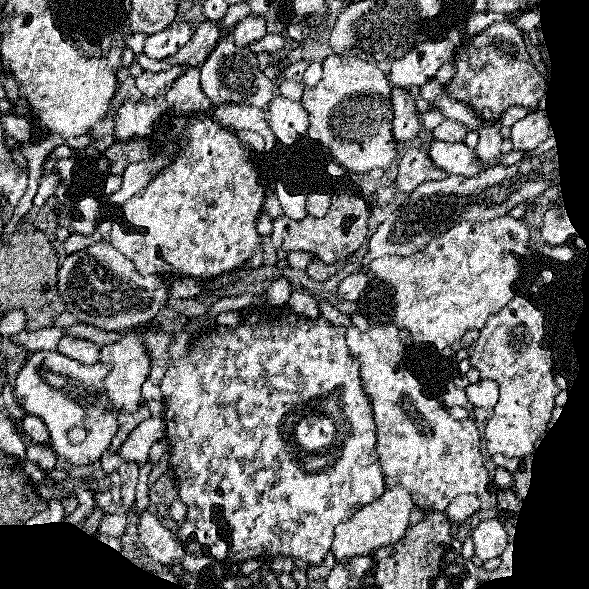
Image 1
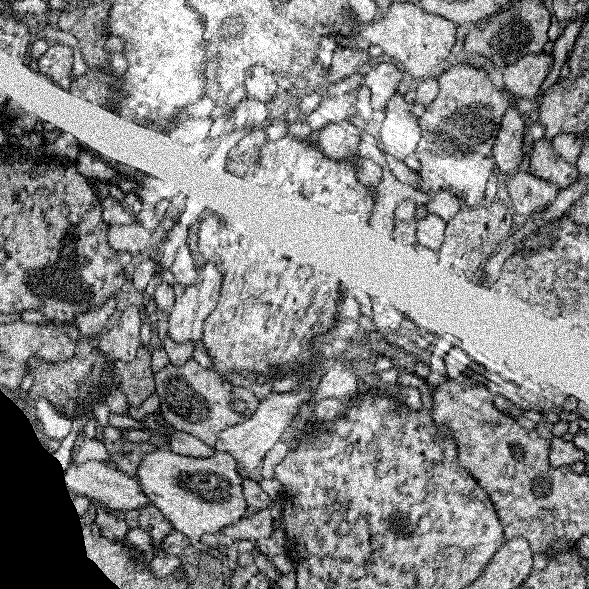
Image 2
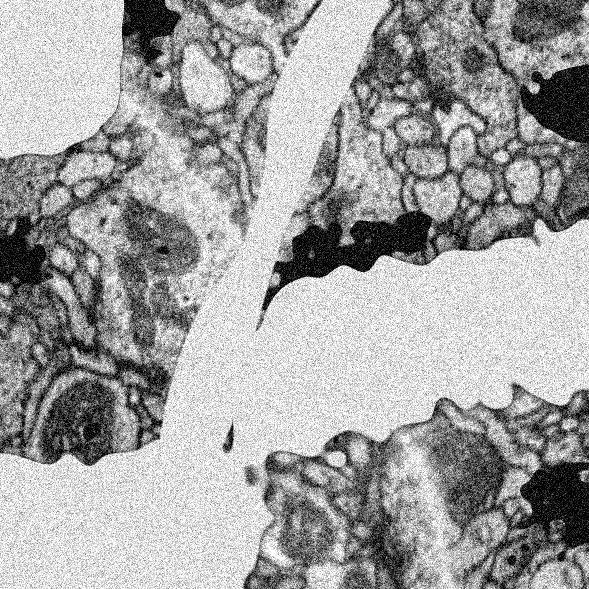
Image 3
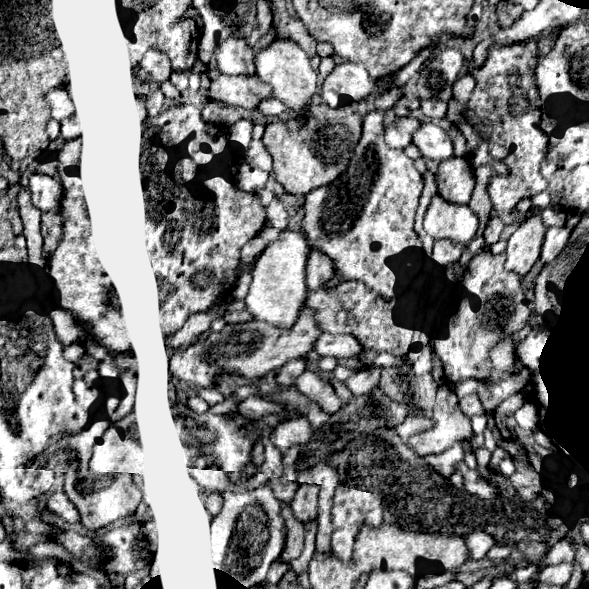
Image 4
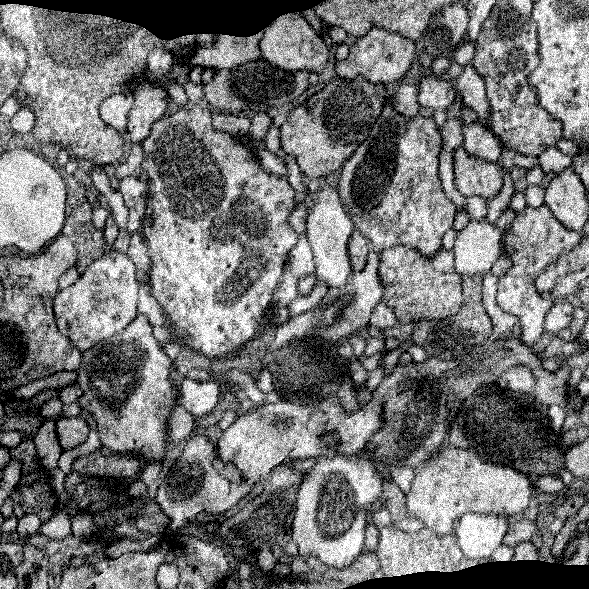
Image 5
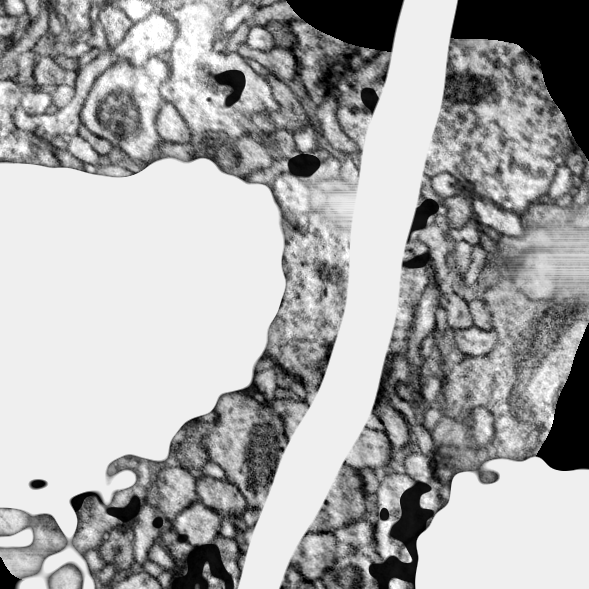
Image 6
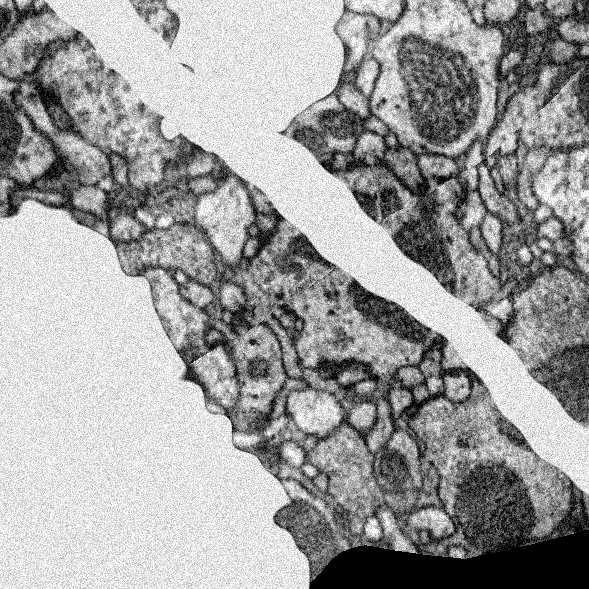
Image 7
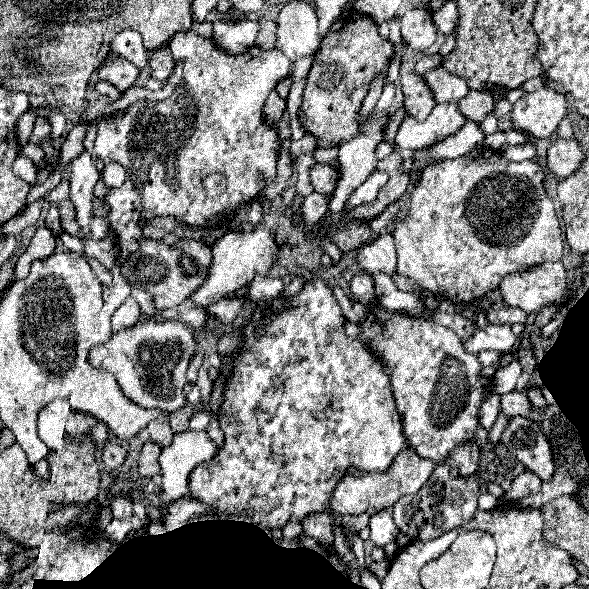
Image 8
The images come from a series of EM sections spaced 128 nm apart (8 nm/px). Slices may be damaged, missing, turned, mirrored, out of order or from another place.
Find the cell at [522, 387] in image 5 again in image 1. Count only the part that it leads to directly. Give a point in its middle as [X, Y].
[486, 394]

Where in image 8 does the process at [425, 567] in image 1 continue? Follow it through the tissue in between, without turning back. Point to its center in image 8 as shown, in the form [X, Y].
[446, 501]

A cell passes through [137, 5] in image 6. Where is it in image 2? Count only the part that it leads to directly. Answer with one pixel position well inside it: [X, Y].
[135, 537]

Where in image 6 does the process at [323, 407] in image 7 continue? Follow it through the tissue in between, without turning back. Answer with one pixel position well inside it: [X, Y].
[360, 447]

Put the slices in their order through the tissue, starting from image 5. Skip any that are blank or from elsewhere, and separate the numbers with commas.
5, 4, 3, 7, 8, 6, 2, 1

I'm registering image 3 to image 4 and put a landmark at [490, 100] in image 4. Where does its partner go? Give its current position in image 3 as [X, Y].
[444, 66]

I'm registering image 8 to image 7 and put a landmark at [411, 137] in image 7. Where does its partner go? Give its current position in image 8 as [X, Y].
[92, 281]

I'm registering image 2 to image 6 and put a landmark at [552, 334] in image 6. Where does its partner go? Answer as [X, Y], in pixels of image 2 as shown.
[203, 19]

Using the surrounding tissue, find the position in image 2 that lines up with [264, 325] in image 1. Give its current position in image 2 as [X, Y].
[364, 408]

